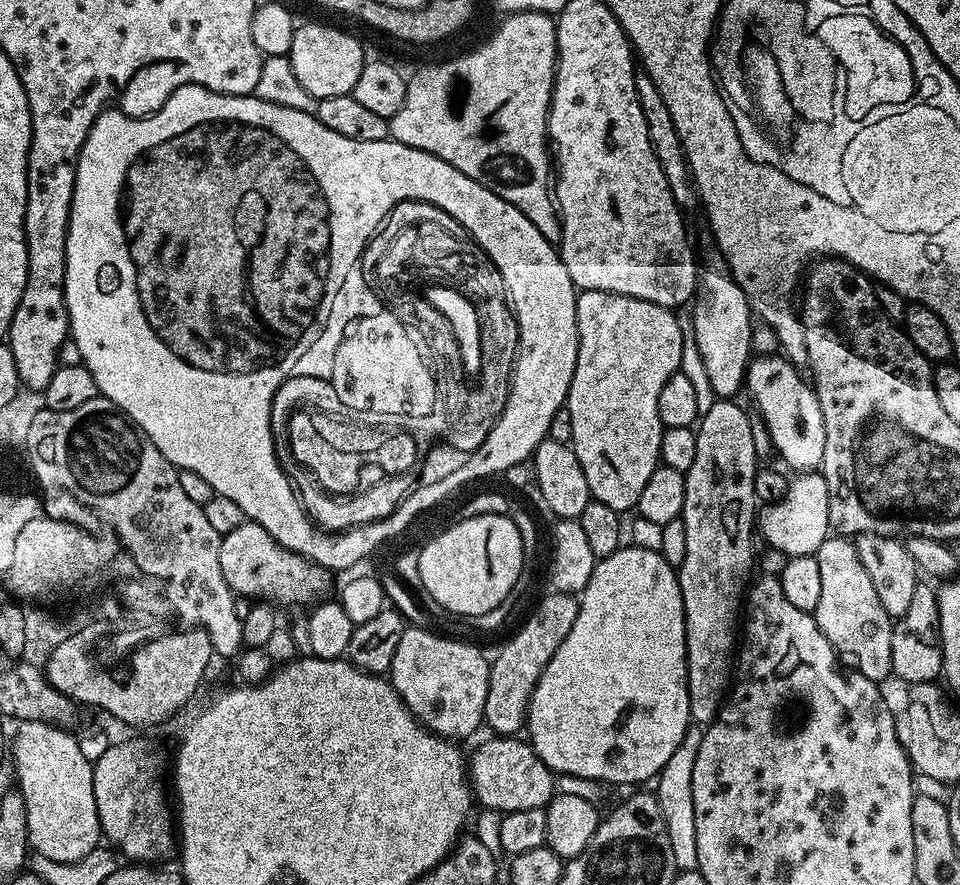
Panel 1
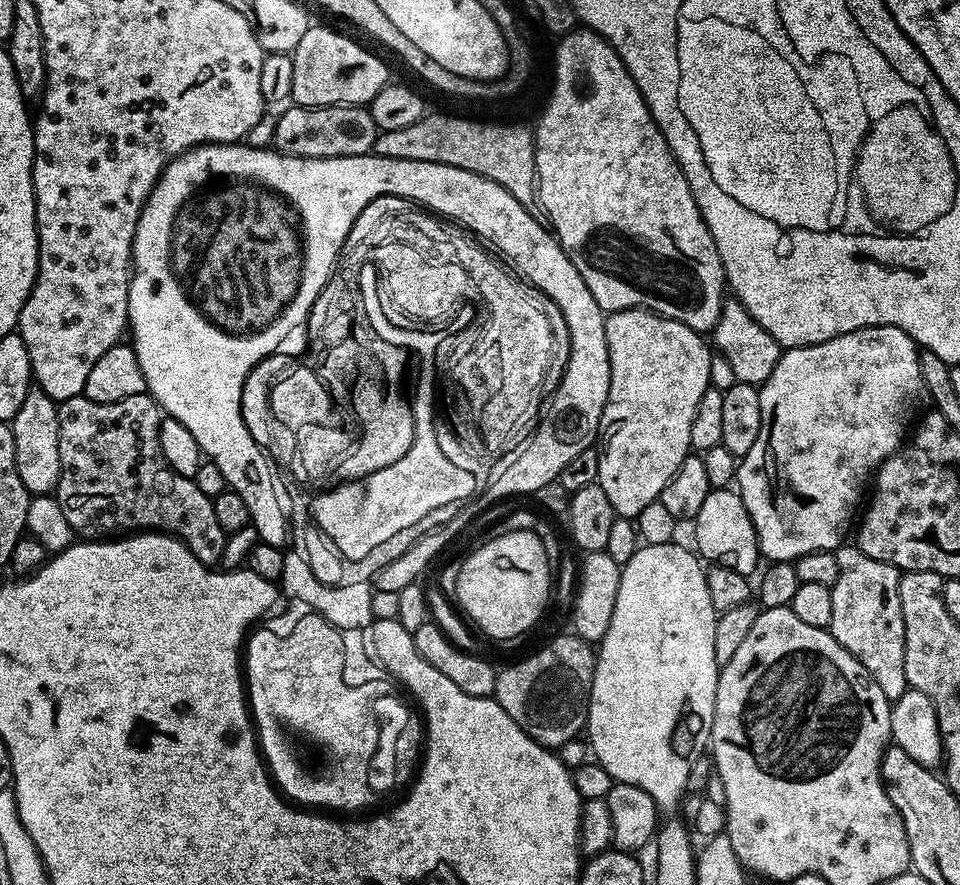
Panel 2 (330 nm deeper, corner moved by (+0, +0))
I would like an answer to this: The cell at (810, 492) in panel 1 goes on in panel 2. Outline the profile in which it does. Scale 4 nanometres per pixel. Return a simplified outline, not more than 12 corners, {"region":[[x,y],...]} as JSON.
{"region":[[739,491],[708,492],[695,551],[747,578],[761,567],[758,534]]}

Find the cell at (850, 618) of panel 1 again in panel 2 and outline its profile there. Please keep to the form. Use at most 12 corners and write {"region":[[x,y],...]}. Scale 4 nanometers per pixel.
{"region":[[835,549],[831,633],[896,701],[909,689],[901,571]]}

